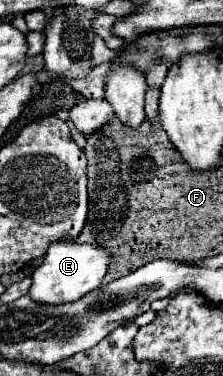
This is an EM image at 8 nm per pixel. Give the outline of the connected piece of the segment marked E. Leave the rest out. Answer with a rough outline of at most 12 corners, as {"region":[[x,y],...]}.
{"region":[[59,242],[35,268],[29,298],[43,306],[99,288],[109,254]]}

